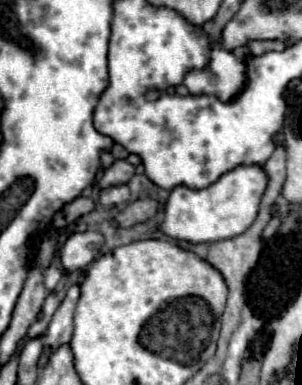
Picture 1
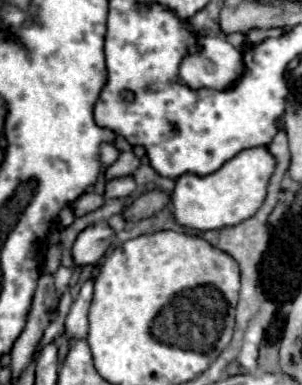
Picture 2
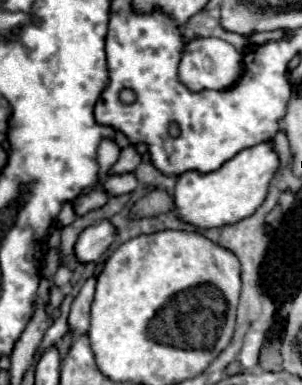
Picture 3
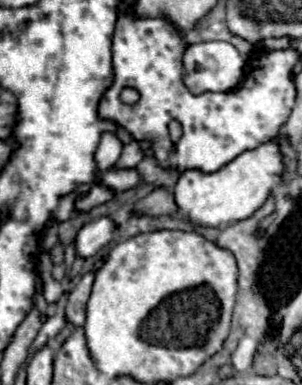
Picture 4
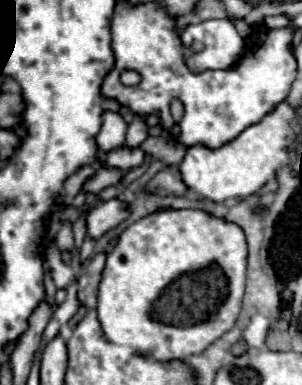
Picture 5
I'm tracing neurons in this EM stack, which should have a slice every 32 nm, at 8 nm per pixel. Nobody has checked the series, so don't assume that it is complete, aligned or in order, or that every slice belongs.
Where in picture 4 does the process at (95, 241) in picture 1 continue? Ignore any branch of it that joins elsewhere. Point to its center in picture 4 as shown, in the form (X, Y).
(95, 236)

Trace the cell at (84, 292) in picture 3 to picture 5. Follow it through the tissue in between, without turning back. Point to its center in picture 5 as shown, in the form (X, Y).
(92, 274)

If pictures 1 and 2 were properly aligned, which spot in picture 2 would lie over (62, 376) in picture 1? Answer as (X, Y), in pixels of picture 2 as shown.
(80, 374)

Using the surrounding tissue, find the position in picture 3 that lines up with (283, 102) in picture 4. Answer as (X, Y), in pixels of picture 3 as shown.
(280, 97)

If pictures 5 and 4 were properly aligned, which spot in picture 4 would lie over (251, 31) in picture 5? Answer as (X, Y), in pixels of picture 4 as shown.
(252, 55)

